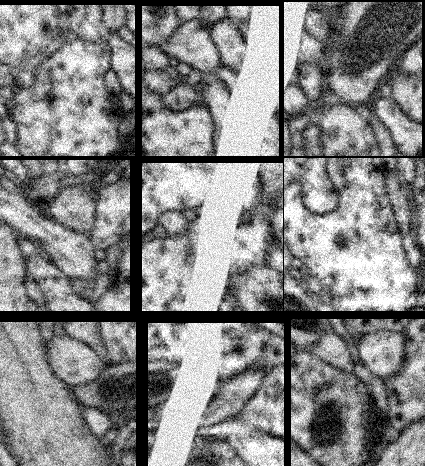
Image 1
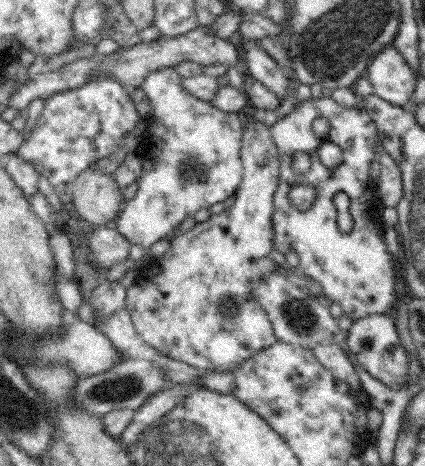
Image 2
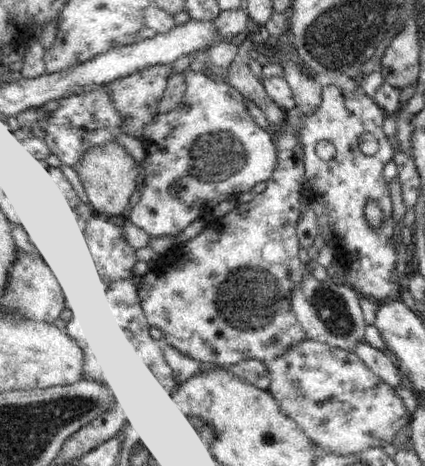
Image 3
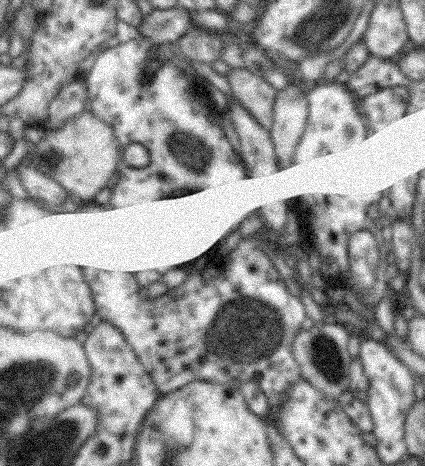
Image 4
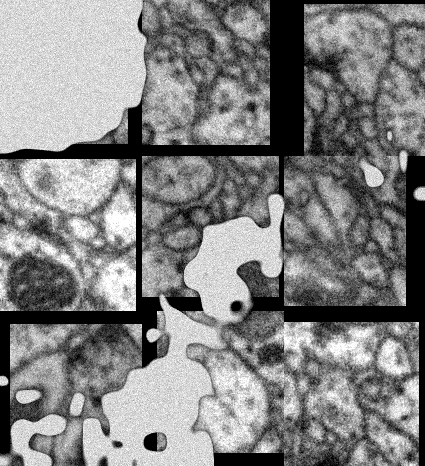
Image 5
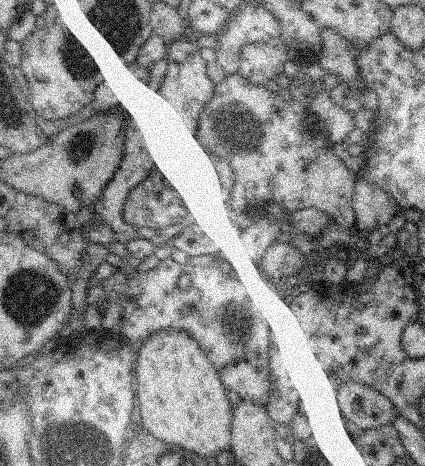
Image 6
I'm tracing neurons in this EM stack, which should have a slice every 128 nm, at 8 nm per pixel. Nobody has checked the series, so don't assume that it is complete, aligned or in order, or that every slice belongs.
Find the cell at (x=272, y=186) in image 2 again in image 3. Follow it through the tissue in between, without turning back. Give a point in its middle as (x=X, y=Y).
(x=222, y=298)

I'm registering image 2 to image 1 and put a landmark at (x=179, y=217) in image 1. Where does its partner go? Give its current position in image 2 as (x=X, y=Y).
(x=197, y=216)

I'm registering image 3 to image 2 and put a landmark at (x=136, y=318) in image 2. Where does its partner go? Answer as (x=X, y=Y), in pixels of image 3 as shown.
(x=148, y=312)

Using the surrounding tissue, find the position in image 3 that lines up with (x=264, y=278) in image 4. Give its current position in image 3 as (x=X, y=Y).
(x=276, y=237)

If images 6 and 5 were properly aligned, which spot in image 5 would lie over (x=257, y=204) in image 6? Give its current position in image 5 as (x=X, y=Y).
(x=241, y=197)

